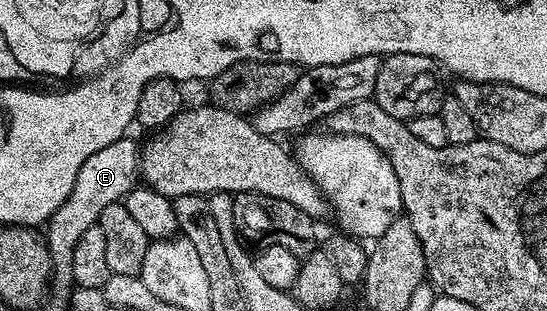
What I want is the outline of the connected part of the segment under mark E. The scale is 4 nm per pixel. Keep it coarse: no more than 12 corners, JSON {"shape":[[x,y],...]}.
{"shape":[[140,143],[93,152],[45,226],[54,285],[72,289],[73,248],[135,189]]}

